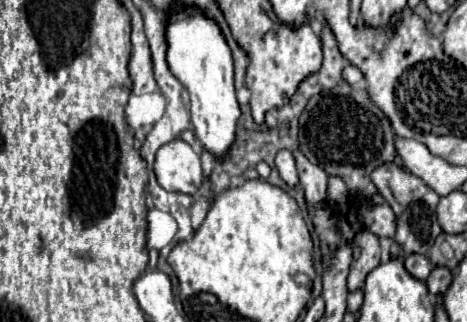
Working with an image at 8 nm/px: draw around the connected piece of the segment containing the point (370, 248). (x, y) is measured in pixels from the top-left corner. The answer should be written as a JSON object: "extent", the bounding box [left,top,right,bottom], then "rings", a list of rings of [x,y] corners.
{"extent":[348,230,380,292],"rings":[[[362,230],[354,238],[354,254],[352,254],[352,264],[350,264],[350,274],[348,274],[348,290],[354,292],[364,286],[364,280],[368,272],[372,272],[380,264],[380,244],[378,238]]]}

